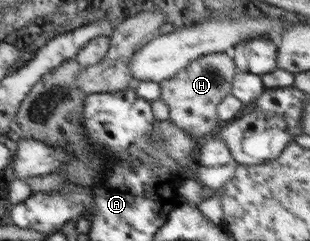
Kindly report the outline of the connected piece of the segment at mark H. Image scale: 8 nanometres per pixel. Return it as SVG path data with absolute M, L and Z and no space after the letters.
M211 52L199 56L175 76L162 80L160 98L169 108L169 122L175 123L190 136L205 138L211 135L211 132L215 132L221 126L216 114L217 106L232 94L233 78L238 71L231 53Z

